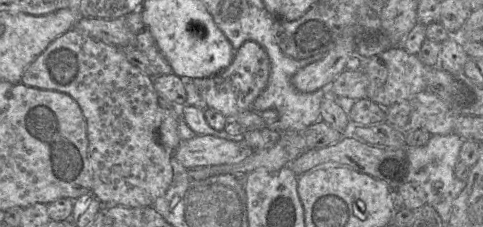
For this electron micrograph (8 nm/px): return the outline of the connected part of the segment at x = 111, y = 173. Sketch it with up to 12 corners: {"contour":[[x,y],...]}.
{"contour":[[71,29],[21,83],[87,124],[92,195],[152,206],[174,182],[153,77]]}

